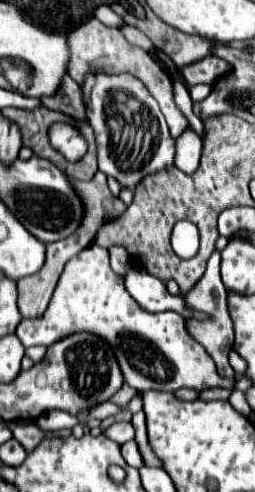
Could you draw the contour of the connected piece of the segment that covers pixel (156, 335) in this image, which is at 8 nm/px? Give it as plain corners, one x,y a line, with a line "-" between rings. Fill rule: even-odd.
96,244
76,254
68,266
64,266
46,312
38,318
22,320
16,328
16,336
26,348
38,344
50,346
72,332
92,332
104,338
116,352
124,380
138,392
174,392
178,388
200,392
214,386
234,389
235,378
223,378
216,372
204,346
188,334
184,318
172,311
150,314
142,310
128,294
124,280
112,272
108,250

